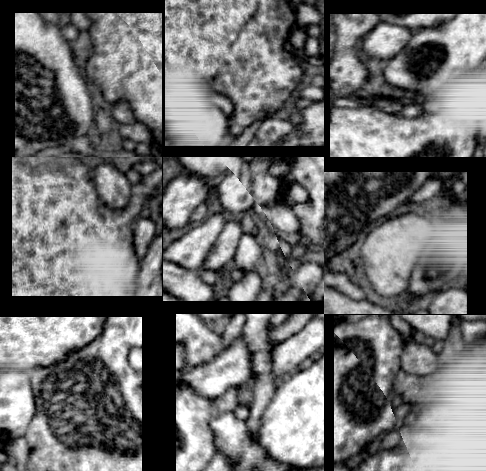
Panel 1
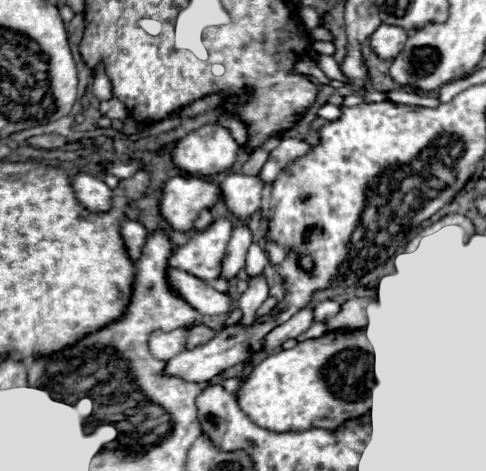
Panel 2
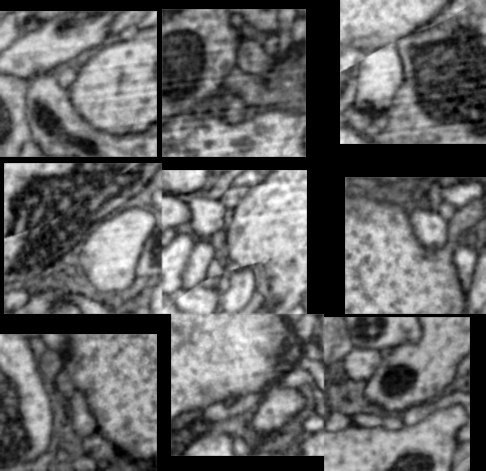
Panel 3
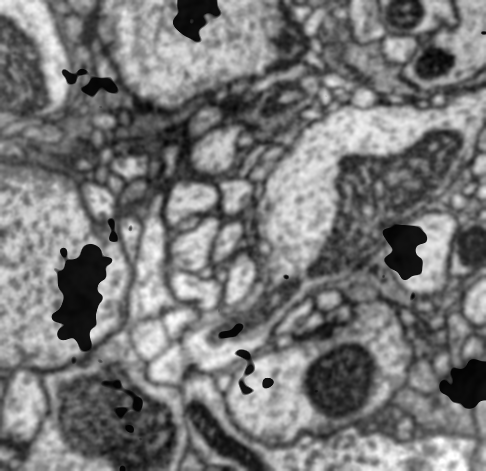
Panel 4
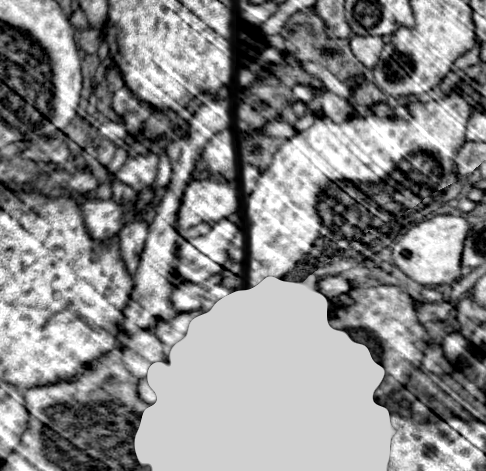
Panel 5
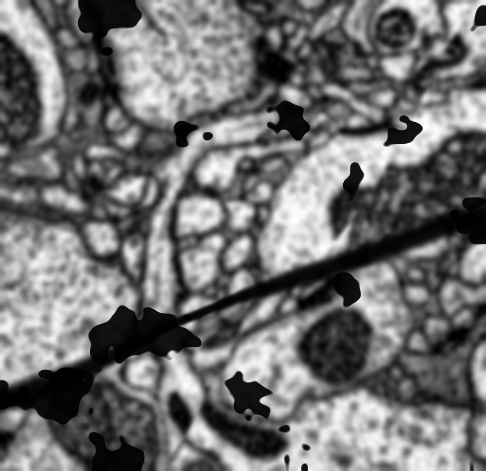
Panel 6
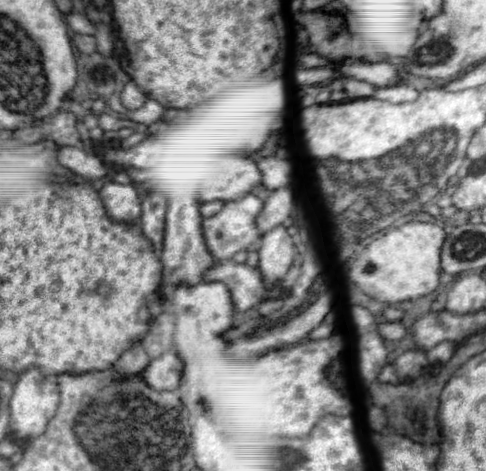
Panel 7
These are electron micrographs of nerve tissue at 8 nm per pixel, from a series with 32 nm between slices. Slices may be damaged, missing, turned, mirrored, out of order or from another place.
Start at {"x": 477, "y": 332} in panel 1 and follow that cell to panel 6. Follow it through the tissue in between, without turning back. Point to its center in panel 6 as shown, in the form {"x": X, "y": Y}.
{"x": 465, "y": 319}

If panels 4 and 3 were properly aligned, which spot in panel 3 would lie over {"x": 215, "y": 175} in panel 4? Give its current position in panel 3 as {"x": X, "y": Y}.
{"x": 188, "y": 190}

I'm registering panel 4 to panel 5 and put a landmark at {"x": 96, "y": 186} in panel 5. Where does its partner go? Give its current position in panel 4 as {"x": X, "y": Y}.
{"x": 91, "y": 170}

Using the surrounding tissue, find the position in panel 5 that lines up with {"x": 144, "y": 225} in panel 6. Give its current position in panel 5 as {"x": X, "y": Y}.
{"x": 151, "y": 210}

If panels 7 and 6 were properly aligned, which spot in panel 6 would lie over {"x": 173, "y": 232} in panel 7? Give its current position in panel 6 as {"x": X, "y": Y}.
{"x": 152, "y": 266}

